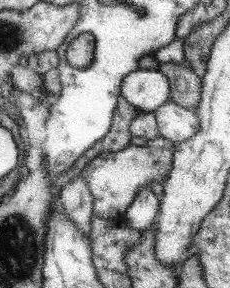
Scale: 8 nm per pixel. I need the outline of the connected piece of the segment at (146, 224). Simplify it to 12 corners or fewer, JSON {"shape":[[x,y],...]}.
{"shape":[[141,187],[124,212],[125,224],[145,231],[156,222],[159,201]]}

